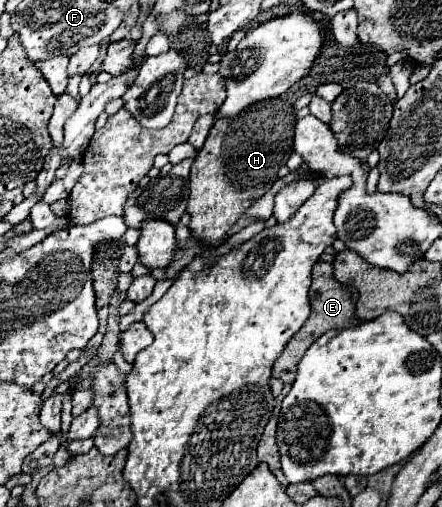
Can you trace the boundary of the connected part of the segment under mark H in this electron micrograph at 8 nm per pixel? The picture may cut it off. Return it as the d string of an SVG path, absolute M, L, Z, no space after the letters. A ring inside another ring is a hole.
M274 97L274 99L266 99L260 101L248 109L244 109L242 113L238 113L238 117L230 117L230 119L216 119L210 135L204 143L204 147L198 151L192 171L190 171L190 197L188 197L188 213L192 215L190 219L190 231L194 233L194 237L198 241L204 243L218 243L222 241L222 237L226 237L228 229L240 219L240 215L256 201L260 199L278 179L278 169L282 165L286 165L294 143L294 125L296 125L296 111L292 107L292 103Z

